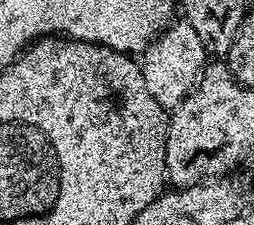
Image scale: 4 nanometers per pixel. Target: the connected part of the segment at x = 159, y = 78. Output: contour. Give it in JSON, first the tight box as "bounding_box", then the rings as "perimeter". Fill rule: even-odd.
{"bounding_box":[142,21,208,109],"perimeter":[[[185,21],[173,22],[169,29],[146,50],[142,61],[142,74],[148,91],[163,109],[176,109],[194,91],[205,70],[208,54],[196,29]]]}

